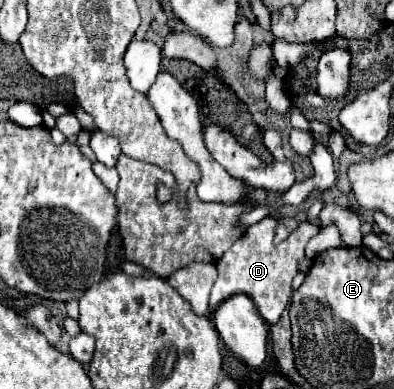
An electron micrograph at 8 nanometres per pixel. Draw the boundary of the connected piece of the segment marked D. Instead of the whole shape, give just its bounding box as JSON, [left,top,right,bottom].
[210,216,320,324]

